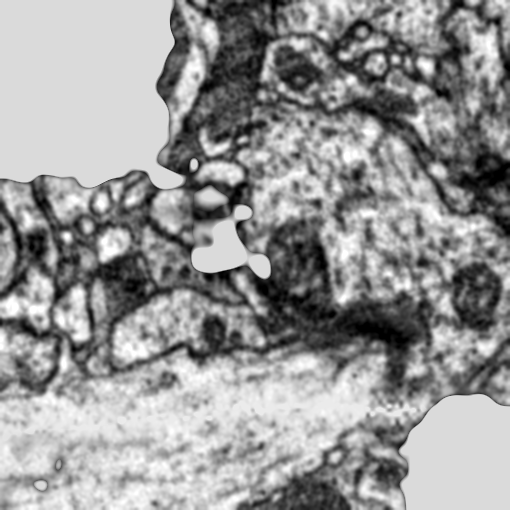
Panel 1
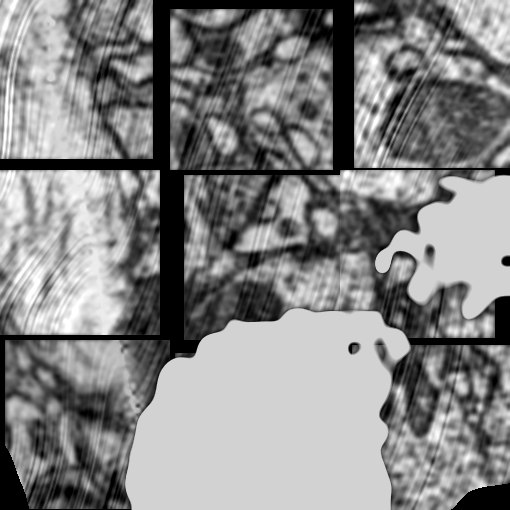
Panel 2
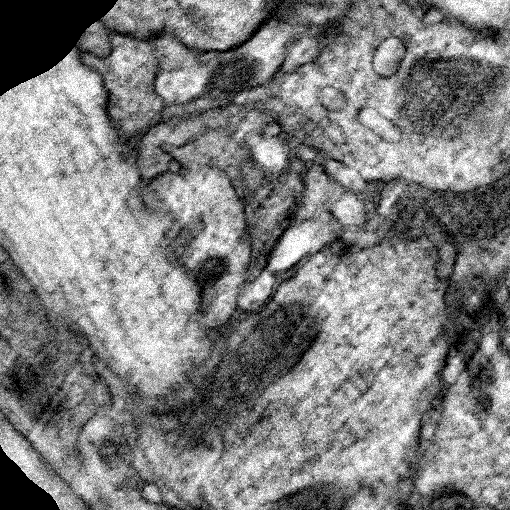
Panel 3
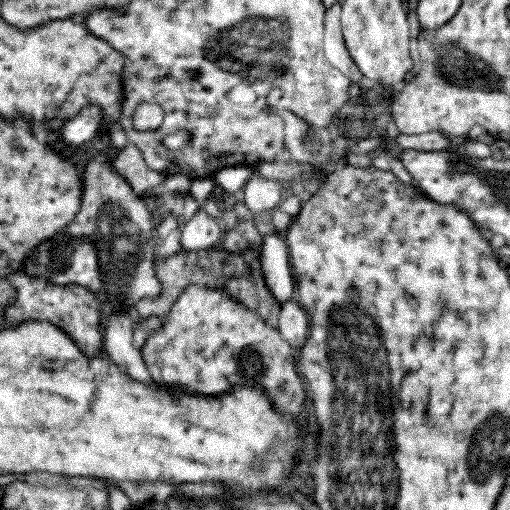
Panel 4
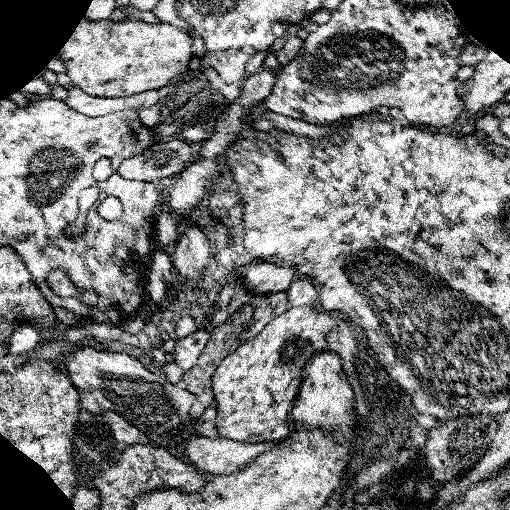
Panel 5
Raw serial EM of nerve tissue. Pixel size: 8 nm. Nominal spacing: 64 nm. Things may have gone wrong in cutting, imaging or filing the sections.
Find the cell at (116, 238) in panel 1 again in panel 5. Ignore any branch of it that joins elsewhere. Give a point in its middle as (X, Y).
(187, 351)

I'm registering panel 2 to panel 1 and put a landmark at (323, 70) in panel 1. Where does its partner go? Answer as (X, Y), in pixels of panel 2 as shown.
(419, 322)

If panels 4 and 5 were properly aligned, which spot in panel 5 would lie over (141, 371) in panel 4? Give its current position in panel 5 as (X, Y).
(234, 448)

